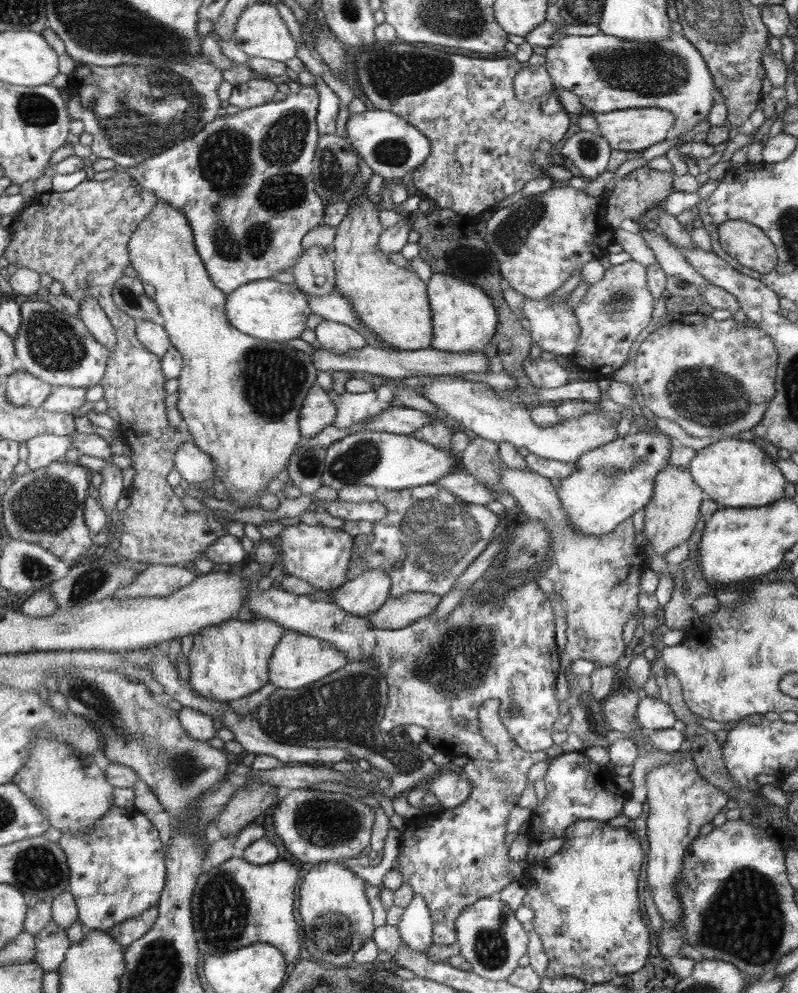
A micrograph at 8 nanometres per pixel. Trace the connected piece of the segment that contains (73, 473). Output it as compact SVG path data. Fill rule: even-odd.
M58 461L44 468L25 472L3 497L3 521L16 539L42 545L69 564L78 560L90 546L92 535L83 517L90 488L90 469L75 463Z

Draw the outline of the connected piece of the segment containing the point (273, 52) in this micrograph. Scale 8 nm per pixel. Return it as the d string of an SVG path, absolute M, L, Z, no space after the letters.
M252 3L241 12L234 29L235 42L250 57L265 58L276 62L286 62L298 55L298 46L288 32L288 26L278 16L276 8L270 3Z

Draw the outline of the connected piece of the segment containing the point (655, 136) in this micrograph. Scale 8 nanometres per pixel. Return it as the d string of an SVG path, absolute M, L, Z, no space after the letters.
M630 108L620 111L595 113L596 122L598 122L598 133L602 138L608 140L614 150L625 150L640 154L648 147L655 146L656 143L662 143L668 136L668 130L676 124L676 116L668 110L662 108Z

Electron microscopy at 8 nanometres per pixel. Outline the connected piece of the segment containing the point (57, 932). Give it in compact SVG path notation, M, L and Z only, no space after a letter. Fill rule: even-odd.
M52 920L35 934L34 961L40 964L45 972L57 971L68 948L70 948L70 940L67 929Z

